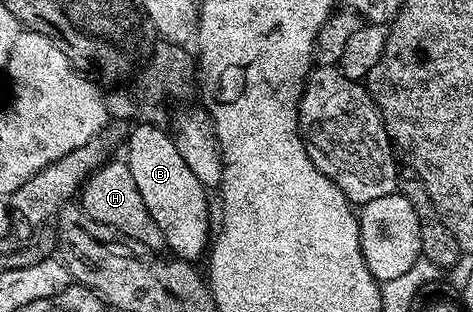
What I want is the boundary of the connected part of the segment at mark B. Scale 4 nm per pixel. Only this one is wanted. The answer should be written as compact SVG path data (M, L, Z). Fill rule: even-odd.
M143 122L137 125L128 136L126 163L130 166L130 174L134 174L138 194L142 194L146 210L150 210L150 218L158 222L158 230L162 230L167 251L172 251L169 253L173 257L182 260L199 261L199 256L205 255L210 244L207 196L209 193L180 155L175 139L169 133L167 136L163 127Z

